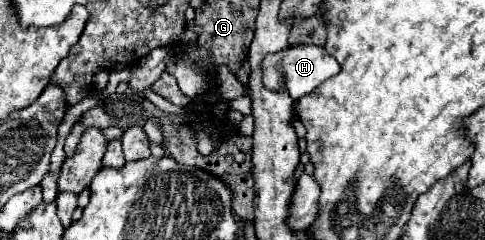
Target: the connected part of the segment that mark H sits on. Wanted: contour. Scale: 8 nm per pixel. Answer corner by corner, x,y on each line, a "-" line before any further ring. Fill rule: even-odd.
296,45
296,47
288,47
286,53
280,53
278,57
266,57
264,81
266,81
268,89
286,87
290,97
294,101
298,101
300,97
304,97
312,89
316,89
320,83
324,83
326,79
334,77
338,71
340,71
338,61
334,61
334,57
324,47
318,47
318,45
-
282,77
284,77
284,85
280,81

